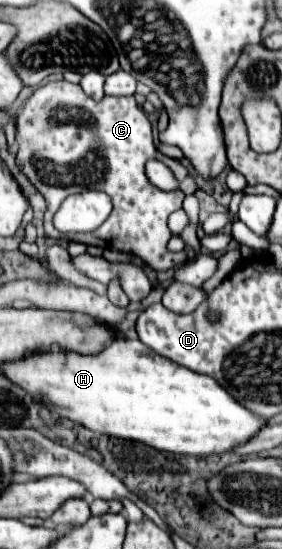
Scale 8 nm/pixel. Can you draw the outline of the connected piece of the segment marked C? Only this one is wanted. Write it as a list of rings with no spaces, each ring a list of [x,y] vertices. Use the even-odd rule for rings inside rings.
[[[52,81],[32,93],[28,103],[16,113],[16,163],[46,199],[44,231],[48,237],[132,253],[150,263],[156,271],[168,271],[184,263],[184,253],[166,249],[166,243],[172,237],[166,221],[172,211],[182,209],[184,193],[180,189],[162,191],[154,187],[146,177],[146,161],[162,161],[172,169],[178,181],[186,177],[186,169],[154,147],[150,129],[150,121],[146,113],[138,109],[134,97],[106,95],[96,103],[80,85],[70,81]],[[88,189],[104,191],[112,199],[114,207],[110,217],[98,231],[62,235],[54,229],[52,215],[68,195]]]

